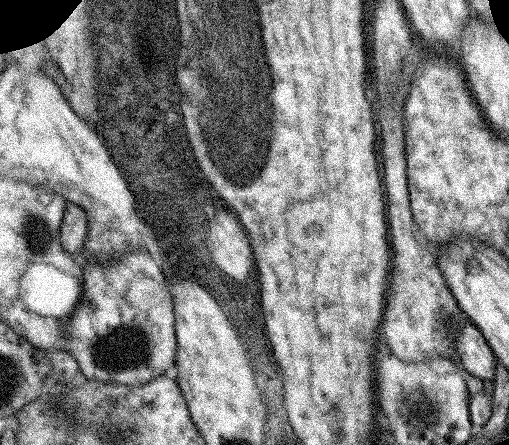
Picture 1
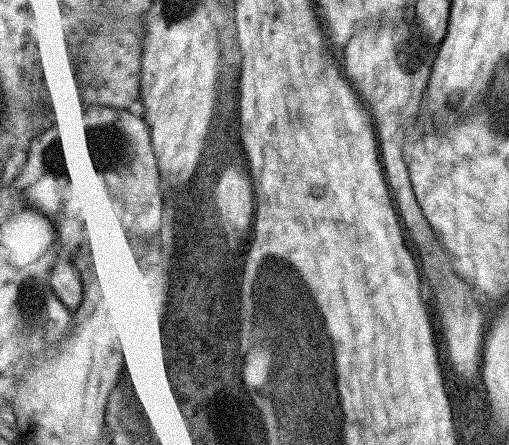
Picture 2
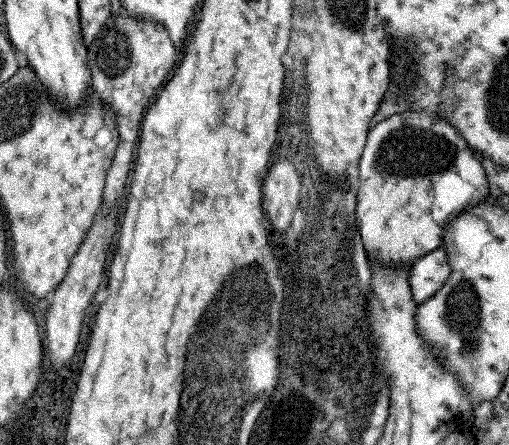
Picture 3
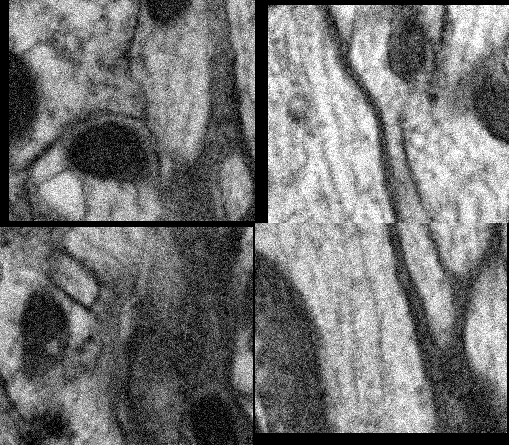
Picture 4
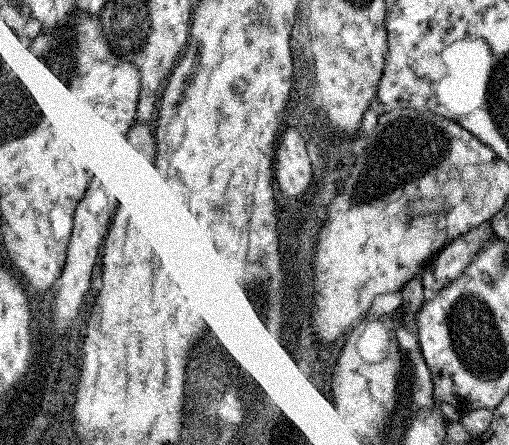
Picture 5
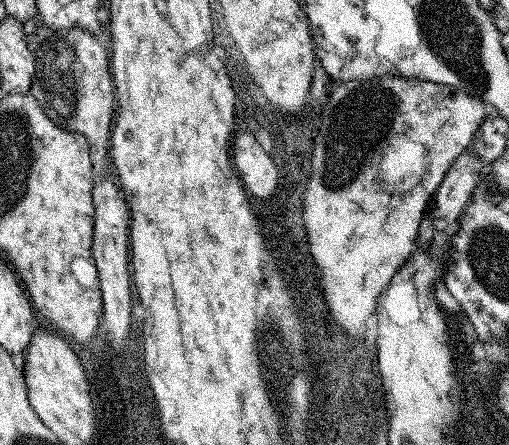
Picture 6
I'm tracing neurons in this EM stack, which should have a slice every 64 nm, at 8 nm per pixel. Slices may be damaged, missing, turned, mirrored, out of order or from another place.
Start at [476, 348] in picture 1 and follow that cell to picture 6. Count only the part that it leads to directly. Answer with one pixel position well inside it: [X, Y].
[15, 66]

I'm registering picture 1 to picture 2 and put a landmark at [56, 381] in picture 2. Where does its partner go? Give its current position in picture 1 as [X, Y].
[31, 144]

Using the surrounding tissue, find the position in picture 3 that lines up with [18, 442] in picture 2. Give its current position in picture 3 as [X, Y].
[473, 436]

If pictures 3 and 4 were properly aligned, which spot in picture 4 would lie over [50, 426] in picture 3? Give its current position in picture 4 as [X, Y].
[455, 413]

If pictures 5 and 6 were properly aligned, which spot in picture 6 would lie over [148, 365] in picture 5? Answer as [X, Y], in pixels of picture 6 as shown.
[213, 377]

